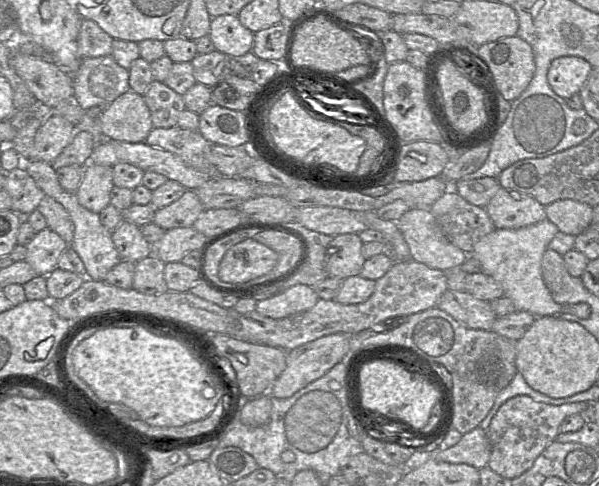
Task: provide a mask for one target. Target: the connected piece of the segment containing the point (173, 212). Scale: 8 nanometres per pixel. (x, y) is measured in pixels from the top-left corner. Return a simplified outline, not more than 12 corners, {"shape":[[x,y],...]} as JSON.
{"shape":[[196,191],[156,210],[166,231],[191,227],[204,210]]}

